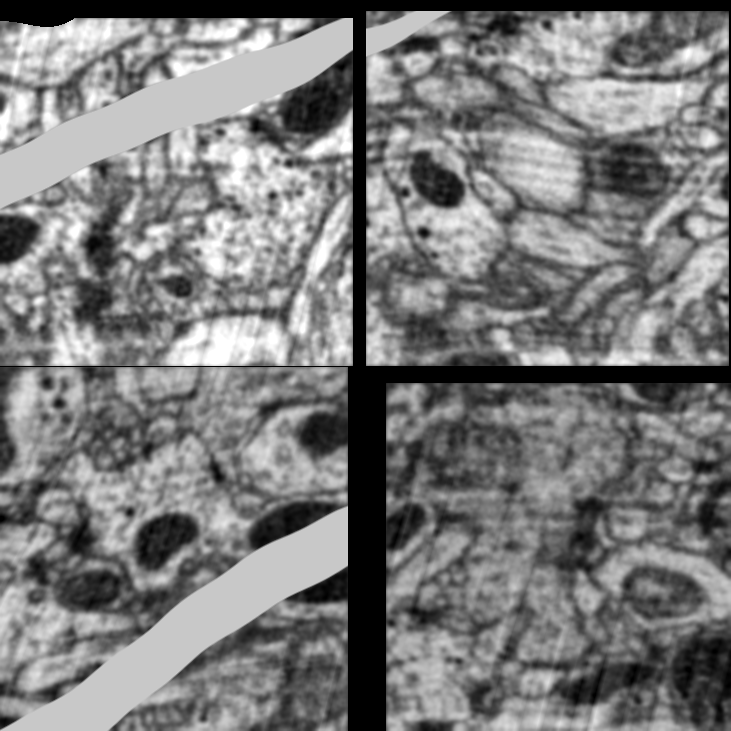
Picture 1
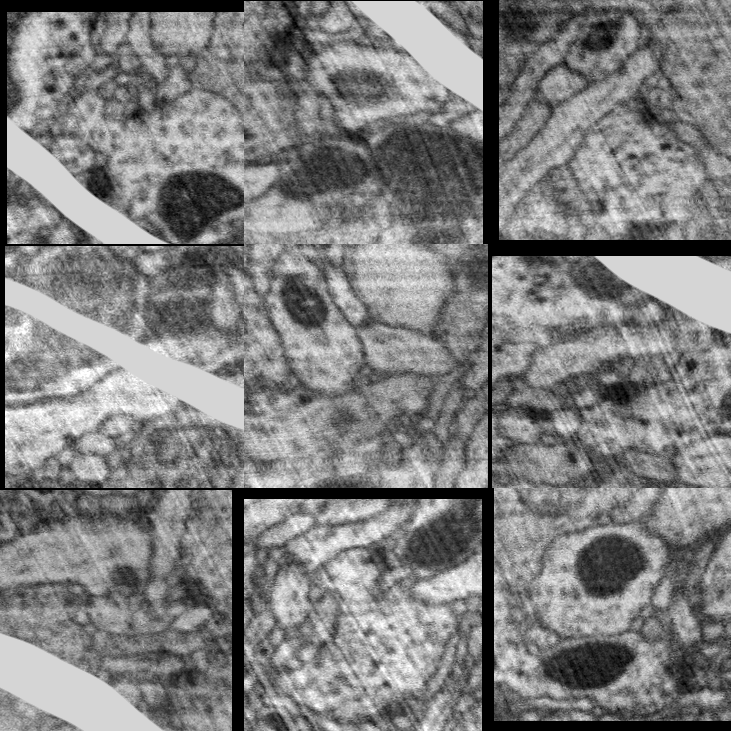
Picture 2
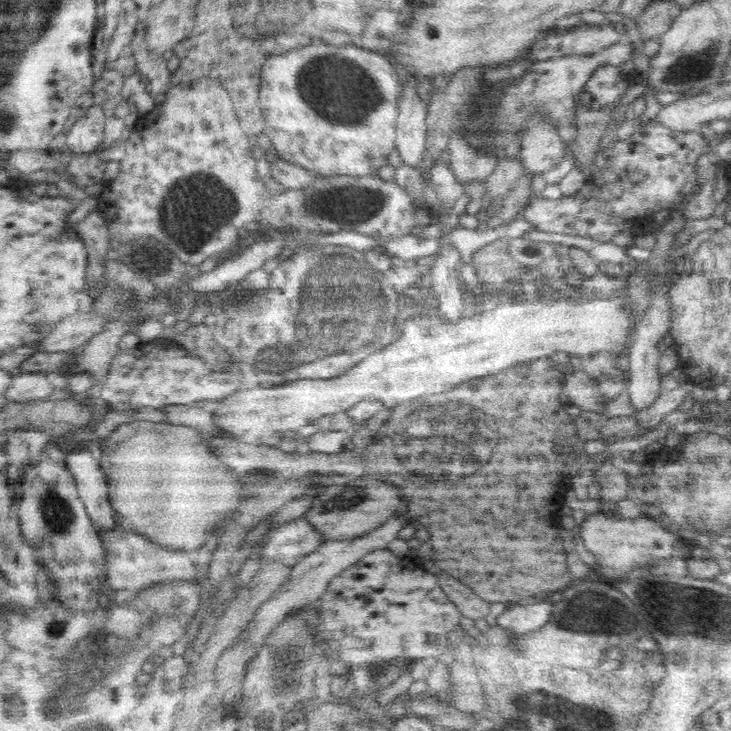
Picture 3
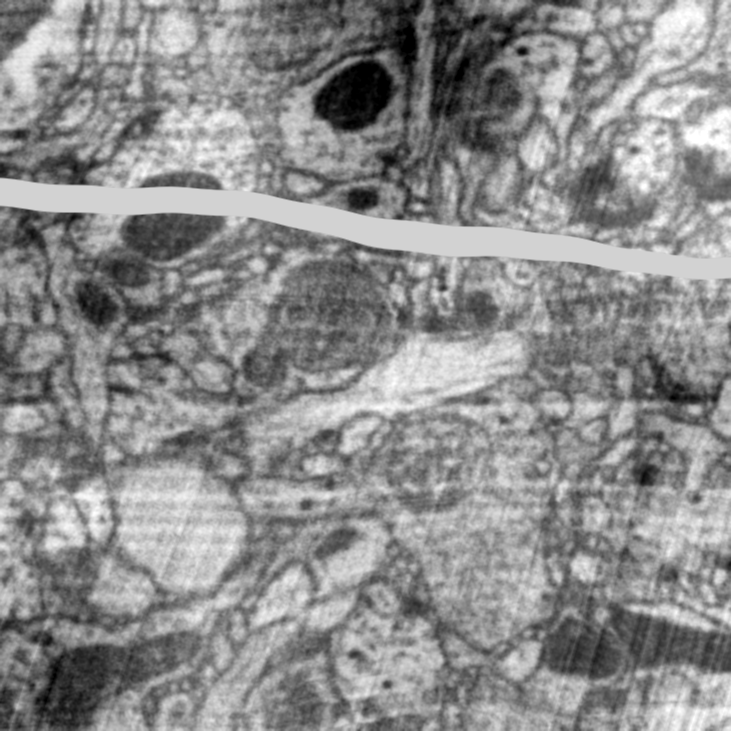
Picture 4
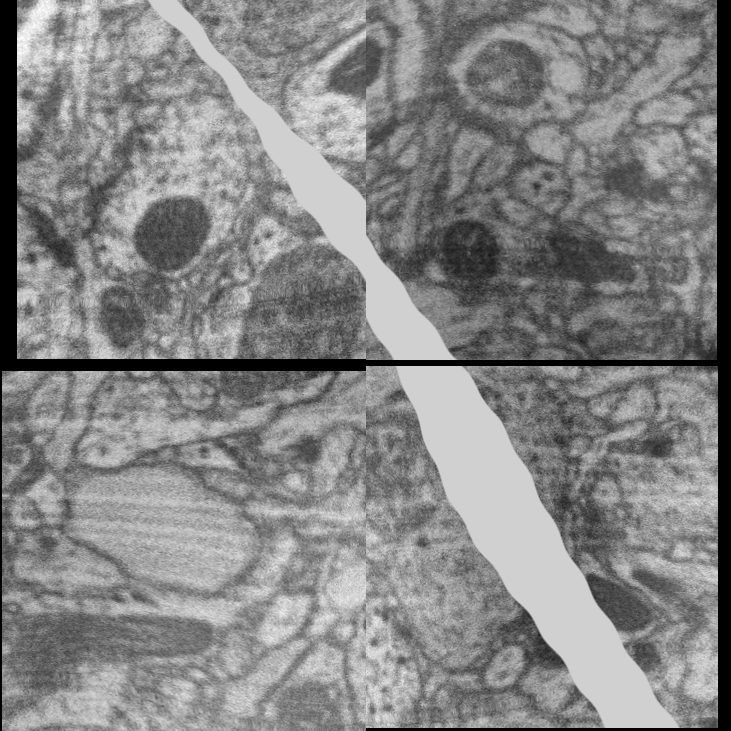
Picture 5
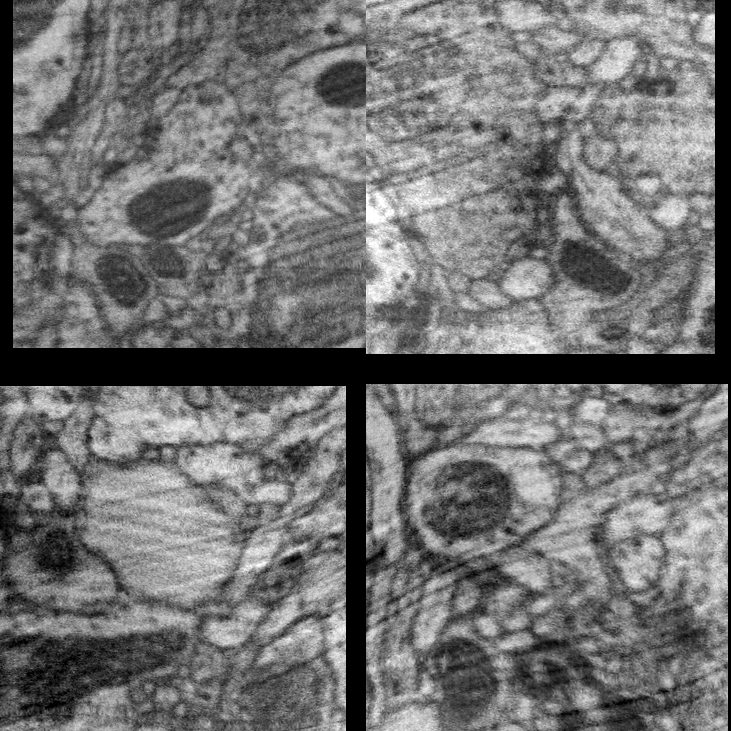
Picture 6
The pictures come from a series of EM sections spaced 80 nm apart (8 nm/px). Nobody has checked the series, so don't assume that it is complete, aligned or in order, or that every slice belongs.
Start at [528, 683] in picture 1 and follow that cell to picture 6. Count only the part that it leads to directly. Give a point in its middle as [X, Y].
[527, 280]

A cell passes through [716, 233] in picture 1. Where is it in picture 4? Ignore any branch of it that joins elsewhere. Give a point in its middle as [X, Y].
[289, 594]

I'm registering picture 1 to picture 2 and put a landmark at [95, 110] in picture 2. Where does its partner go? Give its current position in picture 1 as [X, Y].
[86, 467]

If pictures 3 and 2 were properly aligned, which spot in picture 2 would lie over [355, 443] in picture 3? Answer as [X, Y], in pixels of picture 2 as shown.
[108, 469]

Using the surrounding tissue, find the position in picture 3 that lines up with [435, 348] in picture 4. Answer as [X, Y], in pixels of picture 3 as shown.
[436, 330]

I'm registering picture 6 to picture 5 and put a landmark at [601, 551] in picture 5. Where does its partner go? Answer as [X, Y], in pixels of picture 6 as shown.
[581, 209]

